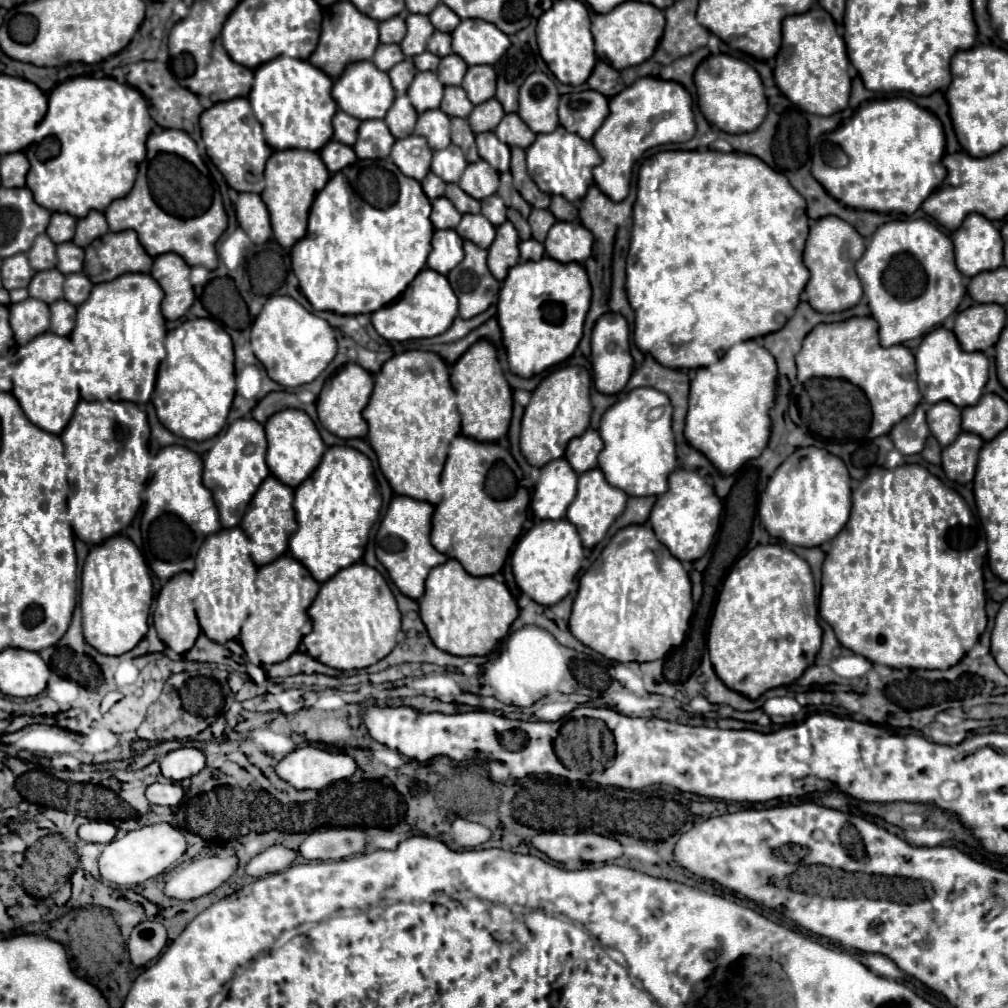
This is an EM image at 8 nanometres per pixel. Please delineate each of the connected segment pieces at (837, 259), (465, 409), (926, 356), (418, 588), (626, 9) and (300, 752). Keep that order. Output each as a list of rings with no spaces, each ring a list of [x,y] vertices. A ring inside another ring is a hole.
[[[826,216],[812,224],[810,236],[804,248],[804,264],[810,270],[810,280],[806,284],[806,296],[814,310],[830,314],[854,308],[862,298],[862,284],[854,274],[854,262],[866,250],[864,238],[856,232],[856,228],[844,222],[838,216]]]
[[[480,340],[450,368],[450,382],[456,388],[458,410],[462,416],[462,434],[478,442],[498,442],[506,436],[512,418],[512,390],[502,376],[496,350],[490,342]]]
[[[934,328],[924,336],[916,350],[916,372],[920,392],[928,404],[948,400],[958,408],[966,408],[974,406],[974,402],[978,402],[978,398],[984,394],[984,386],[988,382],[988,358],[982,352],[964,352],[954,332]]]
[[[394,496],[376,534],[376,558],[386,568],[396,588],[412,600],[418,600],[424,594],[424,582],[428,572],[448,560],[430,544],[432,514],[434,506],[428,502],[418,502],[408,496]]]
[[[624,2],[608,14],[592,13],[590,19],[596,56],[616,70],[624,70],[628,66],[638,66],[644,60],[648,60],[654,54],[654,50],[662,38],[662,32],[654,32],[654,30],[664,28],[662,10],[658,10],[650,4],[644,4],[644,2]]]
[[[302,746],[278,762],[276,774],[296,790],[320,790],[332,782],[350,778],[356,762],[344,752]]]

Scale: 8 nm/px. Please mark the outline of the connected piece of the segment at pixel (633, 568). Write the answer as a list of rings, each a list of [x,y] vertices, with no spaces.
[[[634,524],[634,526],[626,526],[622,530],[618,530],[612,540],[608,542],[608,546],[602,550],[600,558],[584,572],[584,576],[580,578],[580,588],[578,594],[574,598],[574,606],[572,606],[572,616],[570,616],[570,632],[588,648],[592,648],[594,652],[602,654],[608,660],[616,660],[616,662],[652,662],[652,660],[663,659],[671,650],[681,646],[685,640],[686,634],[690,628],[690,616],[692,616],[692,594],[690,594],[690,578],[688,572],[684,570],[684,566],[666,550],[666,546],[662,546],[652,528],[648,524]]]

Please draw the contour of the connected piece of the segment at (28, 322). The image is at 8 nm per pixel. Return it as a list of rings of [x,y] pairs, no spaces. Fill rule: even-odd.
[[[26,298],[18,304],[10,304],[10,326],[18,344],[30,342],[38,334],[48,332],[50,310],[48,304],[36,298]]]

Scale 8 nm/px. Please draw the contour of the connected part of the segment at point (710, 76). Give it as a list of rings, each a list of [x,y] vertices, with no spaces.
[[[726,54],[708,56],[694,72],[694,84],[698,94],[698,106],[704,118],[728,134],[744,134],[756,130],[766,112],[768,102],[764,96],[764,86],[758,72],[740,58],[732,58]]]

